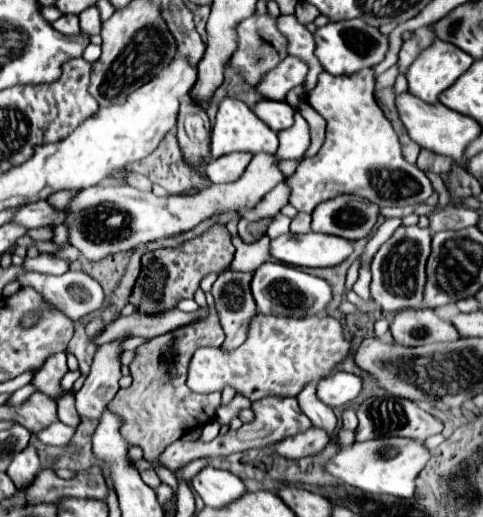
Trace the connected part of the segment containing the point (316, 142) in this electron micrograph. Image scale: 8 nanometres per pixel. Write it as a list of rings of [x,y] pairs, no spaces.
[[[303,100],[301,106],[299,106],[299,112],[301,116],[307,120],[309,124],[309,134],[311,134],[311,144],[307,148],[307,152],[301,156],[301,158],[311,158],[319,152],[321,144],[323,144],[323,138],[325,138],[325,120]]]

